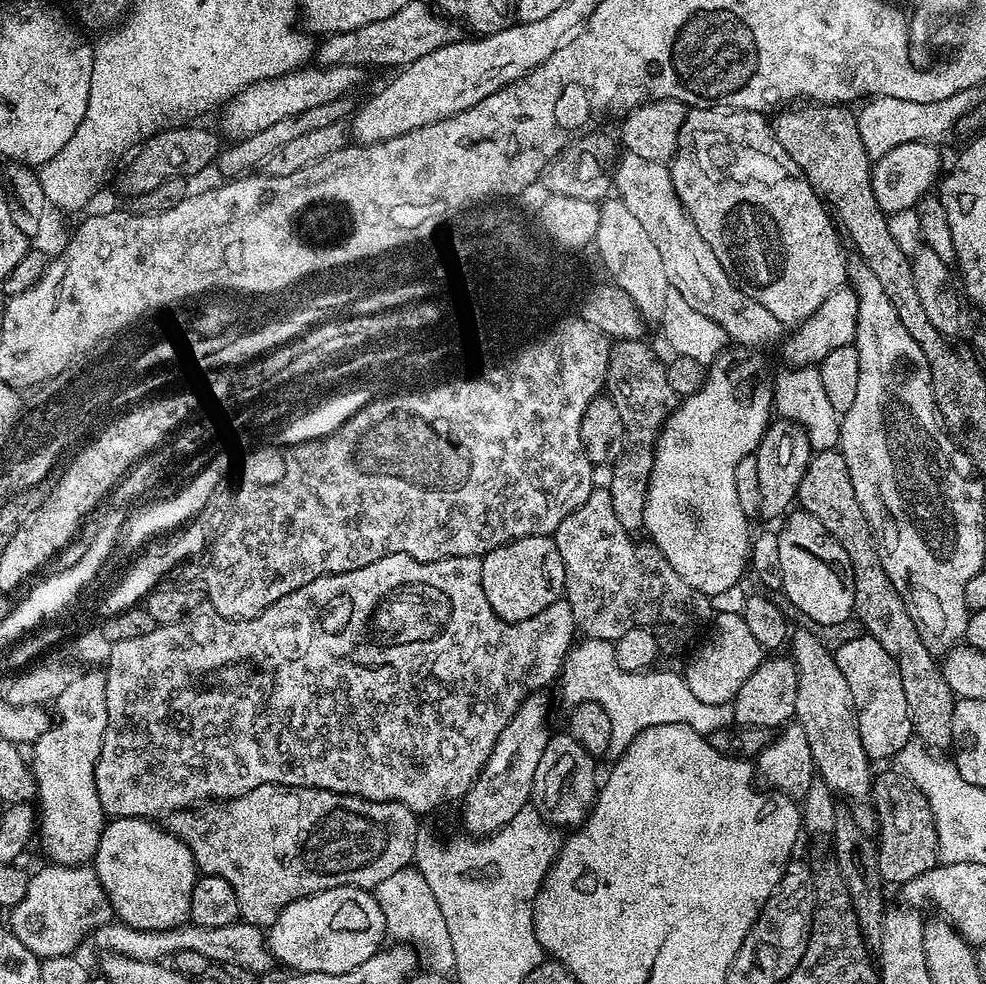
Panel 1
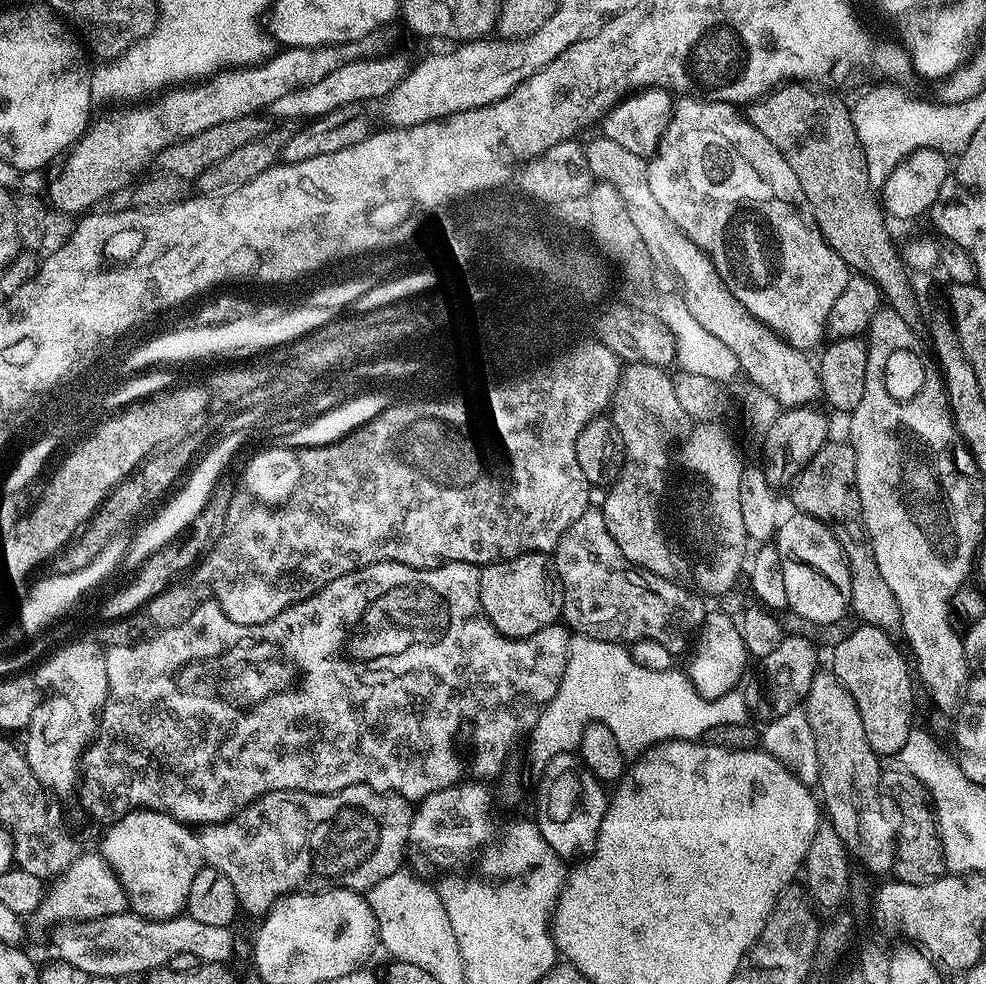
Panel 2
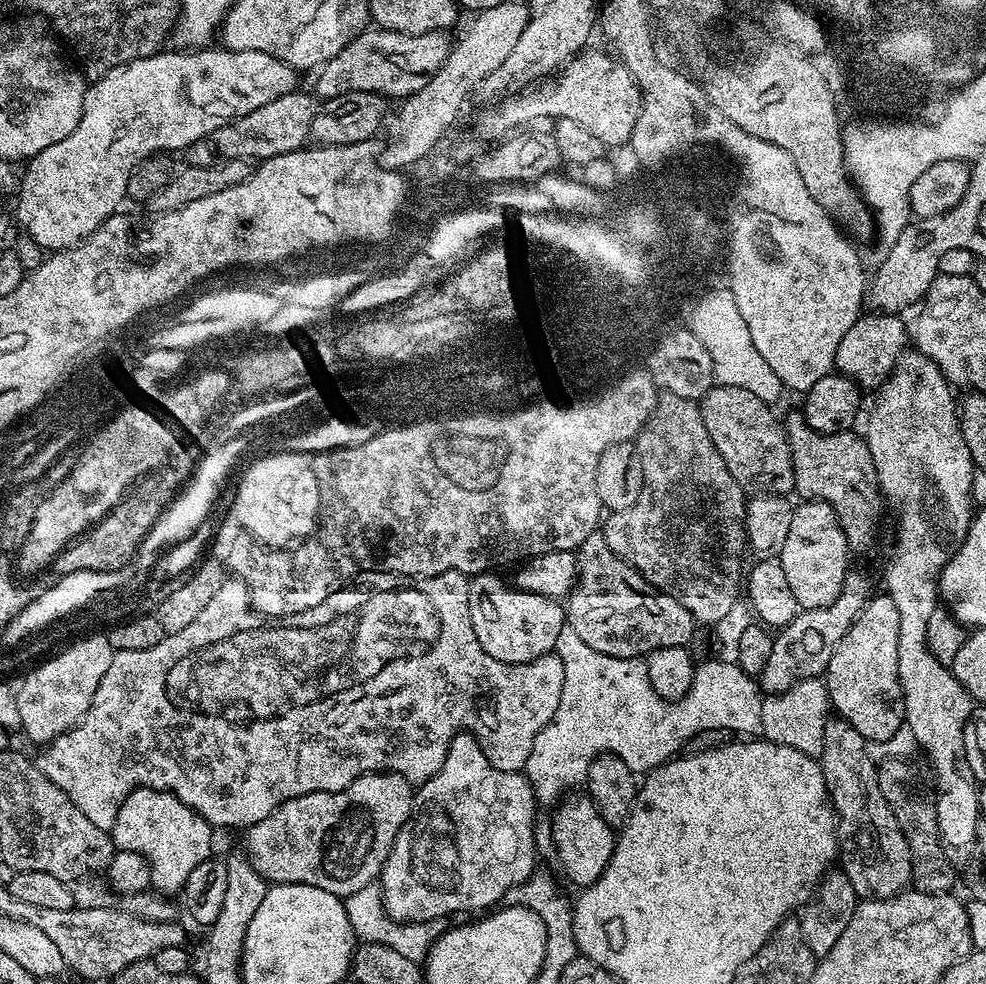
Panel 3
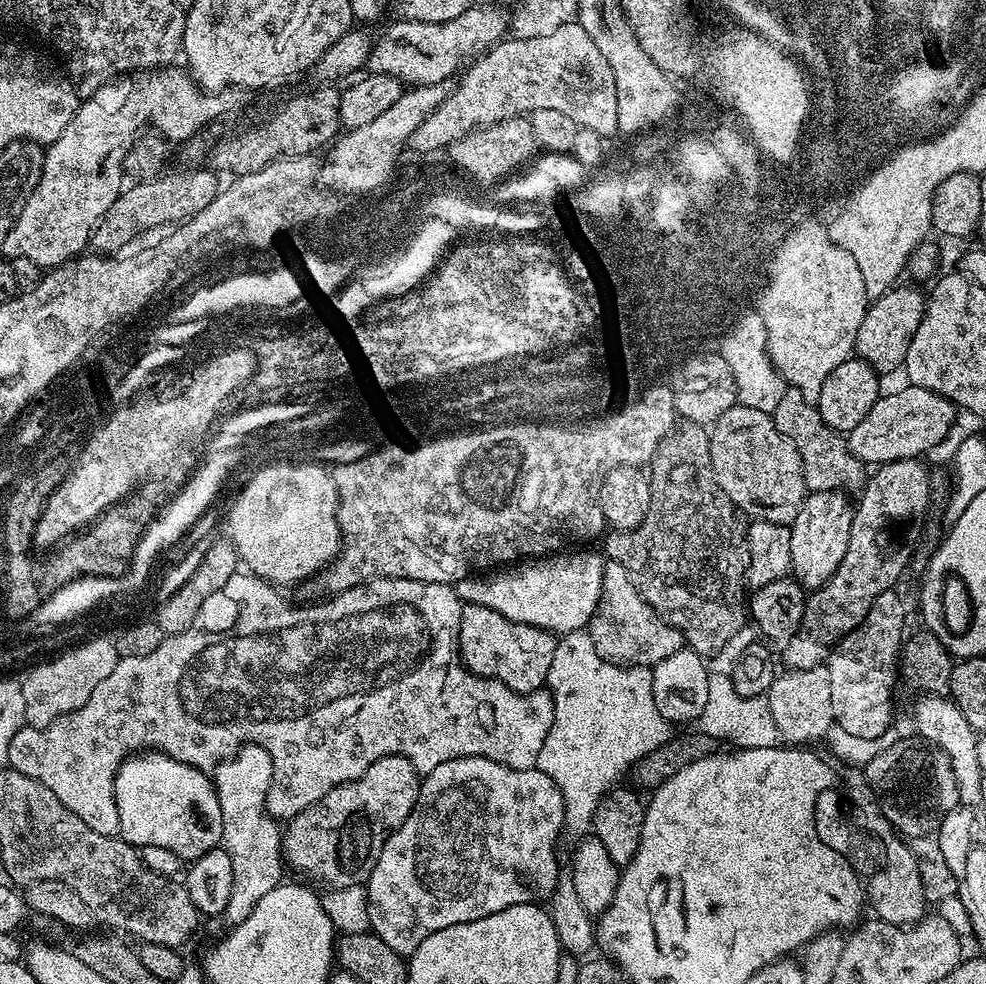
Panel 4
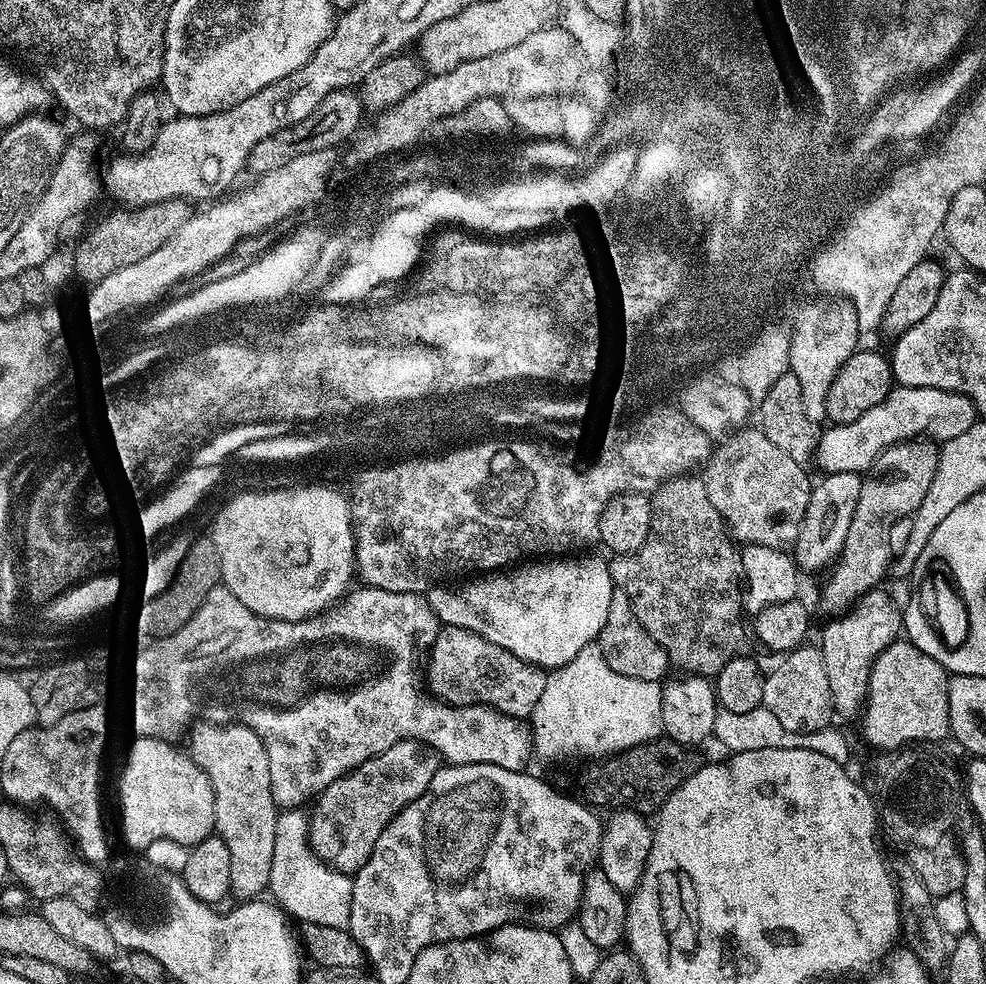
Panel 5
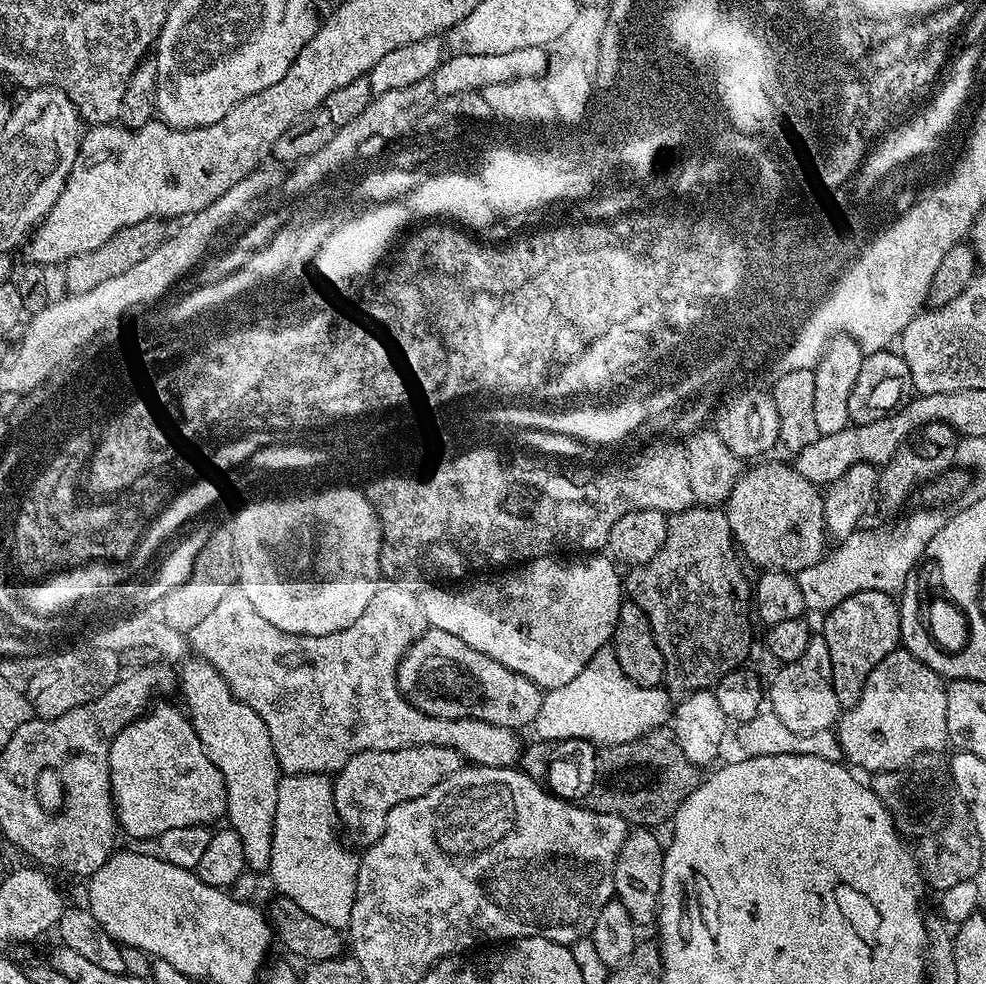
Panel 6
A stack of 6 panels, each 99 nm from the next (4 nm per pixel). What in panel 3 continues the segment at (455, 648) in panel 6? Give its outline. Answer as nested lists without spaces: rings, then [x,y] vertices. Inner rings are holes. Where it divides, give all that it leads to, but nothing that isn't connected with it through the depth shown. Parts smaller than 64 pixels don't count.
[[[489,570],[473,575],[468,582],[470,598],[470,626],[474,626],[474,634],[486,654],[490,658],[498,658],[498,662],[507,664],[525,664],[539,656],[549,655],[558,642],[558,634],[566,627],[566,608],[551,596],[539,596],[533,592],[521,592],[519,588],[508,584],[502,577]]]

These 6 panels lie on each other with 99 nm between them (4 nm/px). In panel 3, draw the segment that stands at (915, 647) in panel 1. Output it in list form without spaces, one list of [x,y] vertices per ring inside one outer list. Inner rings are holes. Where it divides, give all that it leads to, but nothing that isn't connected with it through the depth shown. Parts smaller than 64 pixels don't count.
[[[796,410],[796,412],[792,412],[788,417],[783,417],[782,425],[784,431],[787,433],[789,449],[792,452],[792,460],[793,460],[793,474],[794,474],[794,482],[795,482],[795,495],[800,495],[800,498],[804,500],[821,500],[822,502],[826,502],[830,505],[834,511],[836,512],[836,517],[838,518],[838,522],[842,526],[842,534],[846,534],[846,542],[848,543],[849,549],[853,553],[856,552],[864,552],[868,547],[871,546],[872,543],[876,540],[876,519],[880,516],[880,504],[882,508],[882,497],[880,494],[880,483],[878,482],[878,474],[874,470],[874,458],[870,458],[870,450],[868,449],[868,441],[865,439],[863,435],[855,436],[855,431],[849,430],[846,432],[835,432],[834,434],[826,434],[825,432],[819,432],[818,430],[814,430],[806,423],[804,420],[803,411]]]

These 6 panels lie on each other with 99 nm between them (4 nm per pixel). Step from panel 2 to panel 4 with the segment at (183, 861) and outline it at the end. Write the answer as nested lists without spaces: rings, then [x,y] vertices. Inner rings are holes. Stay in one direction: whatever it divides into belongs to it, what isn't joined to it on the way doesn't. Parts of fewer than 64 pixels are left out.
[[[148,750],[133,755],[120,765],[114,782],[114,794],[120,823],[119,839],[125,840],[137,850],[146,846],[162,846],[162,850],[170,850],[181,861],[191,862],[202,858],[202,854],[221,847],[222,806],[218,802],[216,785],[207,771],[178,762],[163,752]]]

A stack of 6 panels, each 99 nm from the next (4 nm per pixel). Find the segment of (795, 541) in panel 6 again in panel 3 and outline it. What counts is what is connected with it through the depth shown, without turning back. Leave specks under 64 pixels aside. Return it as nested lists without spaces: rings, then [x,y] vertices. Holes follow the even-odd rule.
[[[714,384],[699,401],[703,424],[716,452],[722,455],[727,469],[745,488],[756,488],[766,494],[787,495],[795,489],[792,452],[787,433],[774,416],[771,405],[762,402],[756,394],[741,387]]]

